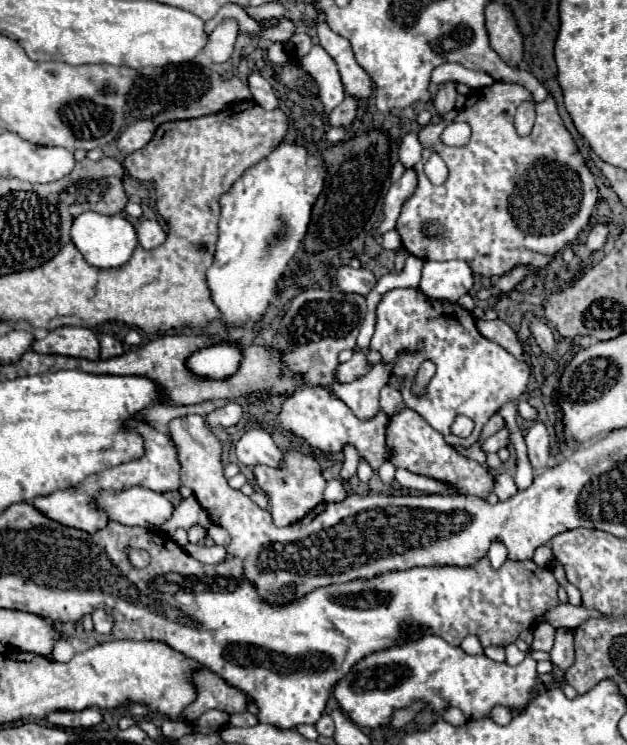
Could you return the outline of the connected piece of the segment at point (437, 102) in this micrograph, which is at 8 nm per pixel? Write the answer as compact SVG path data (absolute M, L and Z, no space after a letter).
M448 82L448 84L444 84L444 86L438 90L438 94L436 94L436 98L434 98L434 106L436 106L438 114L450 112L450 110L454 108L454 102L456 102L456 96L458 96L456 86L458 86L456 82Z

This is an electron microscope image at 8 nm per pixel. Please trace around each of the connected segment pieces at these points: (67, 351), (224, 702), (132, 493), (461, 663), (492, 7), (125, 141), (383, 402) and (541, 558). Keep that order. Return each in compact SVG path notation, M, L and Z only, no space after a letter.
M64 326L48 332L44 340L34 340L32 350L38 354L62 354L86 360L98 360L100 344L90 328Z
M202 668L194 674L194 684L198 688L198 698L182 712L184 720L194 722L202 712L210 708L218 708L228 714L246 710L248 698L238 688L228 686L218 674L210 672L208 668Z
M132 486L120 492L100 490L94 496L94 504L106 512L108 520L142 528L160 528L174 510L166 496L142 486Z
M426 634L422 640L400 646L400 648L392 648L392 650L382 650L382 652L374 652L366 658L362 658L360 662L356 662L350 672L336 684L334 688L334 698L338 700L340 708L346 712L346 716L362 726L362 728L378 728L384 726L390 718L390 714L394 712L394 708L398 706L406 706L416 698L422 698L416 694L416 688L422 684L424 686L424 702L428 704L430 710L444 710L448 706L456 706L460 708L466 718L486 718L492 710L492 706L502 704L506 708L524 708L528 704L528 694L532 692L532 688L538 682L538 674L536 674L536 660L532 660L532 656L526 656L518 666L508 666L508 664L500 664L490 660L484 654L480 656L470 656L466 652L462 652L460 648L450 646L446 640L442 640L440 636L434 634Z
M488 2L486 6L486 30L492 50L510 66L518 66L524 52L524 38L518 30L518 22L510 8L500 2Z
M136 120L132 122L126 132L120 134L118 138L118 148L126 154L130 152L136 152L140 148L144 148L146 144L152 139L154 132L156 131L156 125L152 124L150 120Z
M384 386L384 388L382 388L382 392L380 392L380 406L382 406L382 410L384 410L388 416L394 416L394 414L398 414L400 410L406 408L400 392L394 390L394 388L390 388L390 386Z
M540 546L536 552L534 552L534 562L538 564L538 566L542 566L542 568L548 568L548 562L550 562L550 558L552 558L552 550L548 548L548 546Z

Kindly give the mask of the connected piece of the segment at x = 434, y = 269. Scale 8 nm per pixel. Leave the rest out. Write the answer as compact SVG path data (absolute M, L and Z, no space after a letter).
M424 260L420 290L434 300L456 302L466 294L474 284L474 272L468 262L450 260L450 262L432 262Z

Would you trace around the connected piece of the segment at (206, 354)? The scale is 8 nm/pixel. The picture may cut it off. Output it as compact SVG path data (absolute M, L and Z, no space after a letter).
M230 340L192 354L188 358L188 368L206 378L228 378L236 372L240 360L240 346L236 346L236 340Z

